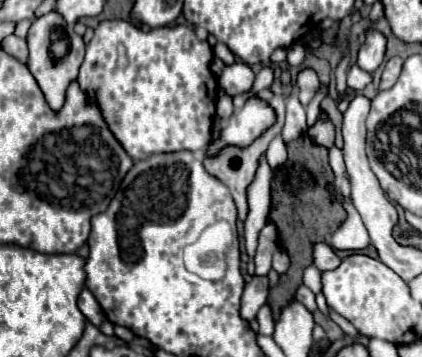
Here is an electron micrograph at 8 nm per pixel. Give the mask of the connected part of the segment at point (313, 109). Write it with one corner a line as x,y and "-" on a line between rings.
322,86
319,91
315,94
307,108
307,126
311,127
317,121
319,112
321,111
320,104
323,98
328,93
328,87

